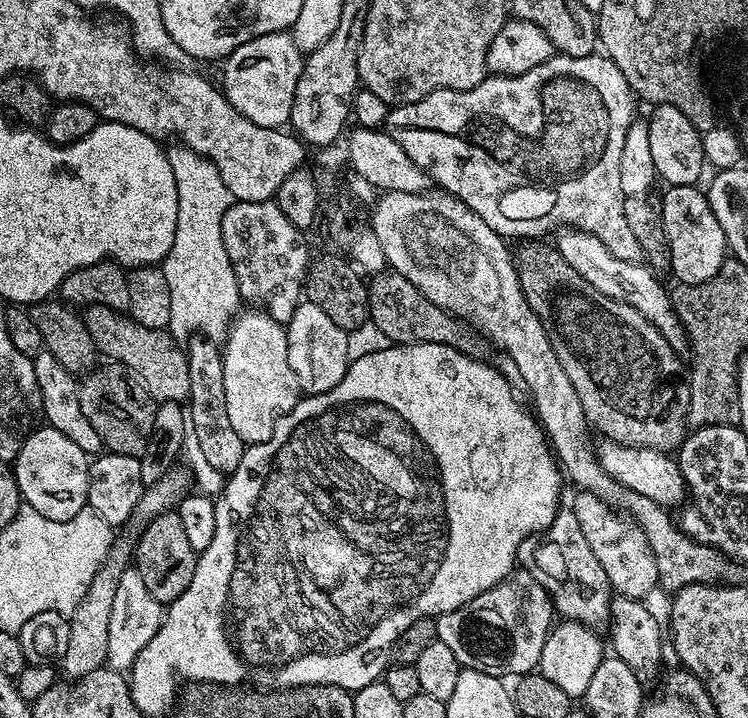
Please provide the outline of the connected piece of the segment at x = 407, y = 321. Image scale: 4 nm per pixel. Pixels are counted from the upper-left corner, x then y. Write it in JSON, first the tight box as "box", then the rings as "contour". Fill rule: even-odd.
{"box":[367,270,490,360],"contour":[[[385,270],[377,272],[367,281],[368,314],[374,325],[378,326],[390,338],[393,344],[417,344],[418,342],[438,342],[450,346],[471,360],[489,359],[490,341],[483,332],[467,322],[461,322],[451,312],[442,310],[430,302],[402,274]]]}

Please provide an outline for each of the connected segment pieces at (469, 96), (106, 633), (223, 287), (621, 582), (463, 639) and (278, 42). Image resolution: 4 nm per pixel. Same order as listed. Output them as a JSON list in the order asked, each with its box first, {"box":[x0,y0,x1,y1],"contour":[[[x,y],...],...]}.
[{"box":[386,54,641,262],"contour":[[[553,54],[546,62],[542,62],[542,66],[534,66],[534,70],[526,70],[526,74],[518,74],[517,76],[498,76],[489,74],[485,76],[484,81],[478,86],[474,86],[470,90],[450,90],[449,88],[439,88],[436,92],[430,93],[426,98],[422,98],[418,102],[410,102],[409,104],[395,105],[389,111],[386,121],[386,131],[389,136],[394,138],[394,142],[398,142],[398,146],[402,146],[402,150],[406,150],[406,154],[411,158],[413,164],[417,164],[423,172],[428,173],[429,181],[437,189],[443,190],[449,196],[457,196],[470,210],[474,210],[474,214],[478,214],[478,218],[482,218],[482,222],[486,222],[486,226],[490,226],[490,230],[494,230],[499,236],[505,238],[544,238],[547,232],[559,229],[561,226],[566,228],[577,228],[586,234],[594,234],[594,238],[598,238],[598,242],[602,242],[606,246],[606,250],[610,250],[610,254],[614,254],[614,258],[622,258],[622,262],[637,262],[641,259],[640,247],[638,246],[638,238],[634,238],[634,234],[630,231],[630,226],[626,223],[626,214],[624,213],[624,198],[622,195],[622,185],[618,182],[618,162],[622,158],[622,146],[626,142],[626,130],[630,130],[634,113],[632,113],[632,100],[634,101],[634,93],[632,87],[626,82],[626,78],[618,70],[618,66],[607,56],[603,54],[593,54],[586,58],[570,58],[569,56],[561,56]]]},{"box":[58,470,190,681],"contour":[[[173,470],[165,474],[158,482],[149,484],[138,498],[138,506],[134,506],[132,516],[126,525],[128,536],[117,535],[113,539],[108,557],[102,562],[98,574],[94,574],[94,580],[90,582],[90,588],[86,590],[86,598],[78,602],[78,606],[70,613],[68,625],[70,626],[70,642],[66,646],[66,654],[58,662],[61,673],[64,672],[69,681],[81,680],[86,674],[105,667],[108,663],[108,651],[106,645],[110,638],[110,609],[114,606],[114,590],[118,588],[118,578],[122,576],[133,563],[136,542],[140,539],[140,533],[158,514],[171,512],[176,505],[184,499],[190,488],[190,476],[187,471]]]},{"box":[162,147,242,342],"contour":[[[176,147],[167,149],[170,170],[174,170],[174,182],[178,186],[178,226],[174,230],[174,246],[170,246],[170,254],[162,262],[166,286],[170,286],[170,322],[167,331],[177,342],[187,341],[193,334],[209,336],[211,340],[220,342],[227,337],[228,325],[242,304],[238,282],[234,278],[234,266],[230,266],[230,254],[226,254],[226,246],[222,242],[222,218],[234,201],[230,190],[226,190],[226,182],[222,182],[211,162],[194,150]]]},{"box":[570,491,660,600],"contour":[[[577,491],[575,495],[570,507],[578,518],[578,526],[582,526],[582,534],[586,534],[586,542],[590,542],[590,550],[594,550],[598,562],[602,562],[602,570],[606,570],[613,593],[644,600],[652,591],[657,591],[660,583],[658,568],[654,566],[654,554],[646,542],[646,534],[642,534],[642,530],[625,513],[602,498],[582,491]]]},{"box":[435,570,554,678],"contour":[[[513,570],[502,582],[498,582],[490,590],[478,594],[466,606],[458,610],[450,610],[435,617],[436,639],[450,646],[451,653],[461,668],[478,670],[482,674],[501,678],[519,678],[528,672],[539,669],[542,658],[542,646],[546,646],[546,638],[554,623],[554,609],[548,592],[535,580],[529,572]]]},{"box":[223,31,306,128],"contour":[[[291,31],[271,32],[238,46],[223,61],[224,97],[250,122],[260,128],[280,128],[292,119],[294,90],[298,90],[298,78],[306,59],[297,37]]]}]

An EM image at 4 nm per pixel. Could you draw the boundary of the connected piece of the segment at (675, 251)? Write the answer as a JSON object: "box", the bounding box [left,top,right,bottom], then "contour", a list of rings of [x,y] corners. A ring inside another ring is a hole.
{"box":[659,184,726,284],"contour":[[[673,184],[667,189],[664,200],[659,201],[662,222],[670,246],[670,272],[671,275],[676,275],[675,279],[682,284],[697,284],[714,278],[714,274],[718,274],[726,259],[726,241],[722,234],[722,226],[718,226],[718,218],[714,218],[714,210],[710,210],[707,195],[698,189],[699,187],[690,184]]]}

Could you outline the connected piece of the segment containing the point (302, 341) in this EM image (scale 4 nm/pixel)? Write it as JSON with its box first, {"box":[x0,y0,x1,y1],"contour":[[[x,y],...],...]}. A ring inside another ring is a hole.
{"box":[286,302,350,396],"contour":[[[301,302],[294,310],[294,318],[286,325],[288,330],[288,361],[294,378],[298,378],[301,393],[313,396],[334,390],[346,374],[350,363],[347,356],[347,336],[319,306]]]}

